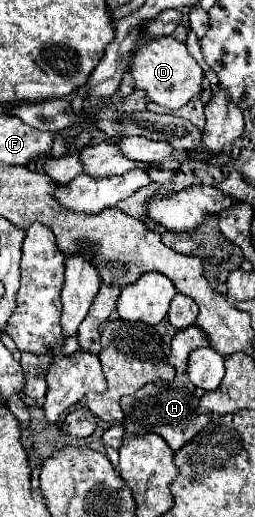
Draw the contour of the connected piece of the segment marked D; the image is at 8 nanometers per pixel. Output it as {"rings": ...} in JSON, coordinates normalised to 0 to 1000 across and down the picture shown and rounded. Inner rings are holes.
{"rings":[[[678,72],[600,75],[569,83],[569,95],[537,95],[514,118],[514,145],[529,153],[529,168],[576,176],[576,188],[600,199],[624,199],[655,211],[710,211],[765,184],[796,180],[796,133],[780,122],[733,103],[725,83],[702,83]]]}

